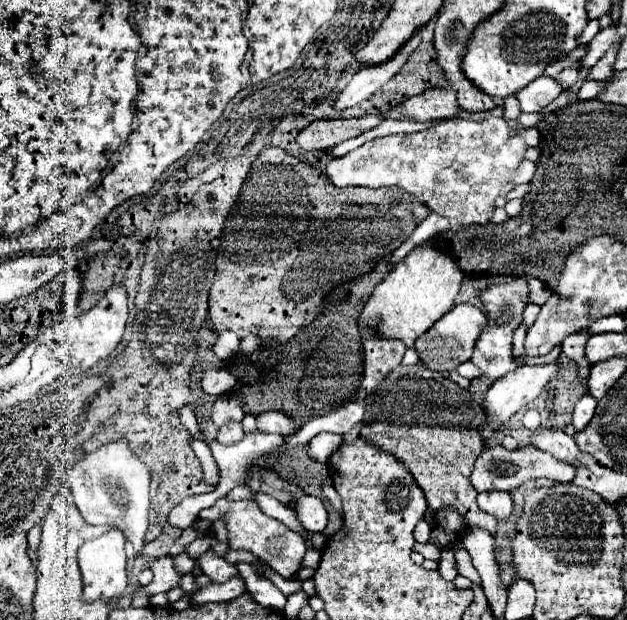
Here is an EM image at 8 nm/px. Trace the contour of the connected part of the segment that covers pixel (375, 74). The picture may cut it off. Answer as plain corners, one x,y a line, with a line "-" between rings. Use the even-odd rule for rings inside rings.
417,31
411,41
407,41
407,45
403,45
403,49
385,65
373,65
373,67
363,67
361,71
357,71
351,79
351,83
339,93
339,97
335,99
333,107
335,109
347,109
347,107
355,107
357,103
369,99
381,85
385,85
391,77
397,75
397,71
403,67
403,63
407,61
407,57
415,51
415,47
421,41
421,31

